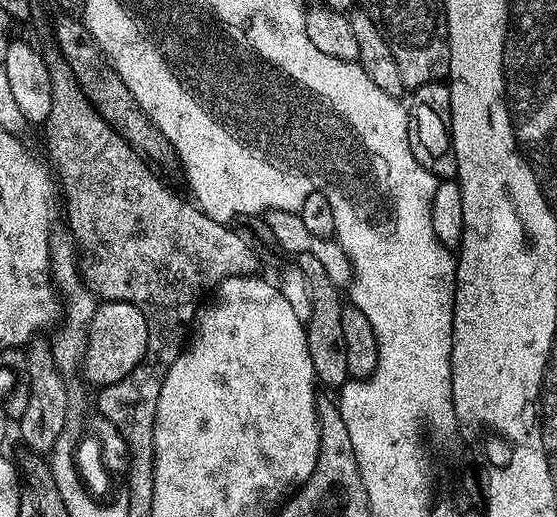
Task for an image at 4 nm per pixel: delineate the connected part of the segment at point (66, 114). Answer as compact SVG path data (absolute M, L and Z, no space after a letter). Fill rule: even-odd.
M50 44L46 48L43 47L42 53L48 65L48 71L50 72L50 88L52 89L50 116L42 124L44 138L48 141L49 159L47 158L47 161L50 163L50 166L50 161L52 161L53 167L51 166L51 169L54 171L55 181L58 183L59 193L60 190L64 193L64 210L68 213L66 226L67 229L71 230L72 239L76 242L81 279L84 285L96 295L97 299L106 302L133 302L142 312L142 316L146 316L148 352L145 354L144 359L128 373L131 378L140 378L140 382L125 382L124 379L118 380L112 386L101 389L100 393L102 393L104 398L108 398L108 402L156 402L160 395L164 374L170 368L170 364L174 364L174 360L179 356L182 347L185 345L186 339L190 334L190 327L195 319L202 299L209 292L215 291L216 287L228 278L247 278L255 275L257 273L256 254L252 251L251 244L238 231L231 230L233 228L231 225L219 222L218 220L210 220L210 216L206 216L200 210L199 206L193 204L191 201L188 201L189 203L183 202L170 187L164 186L163 180L155 174L157 171L145 161L142 155L131 144L126 140L122 140L122 136L118 136L118 132L114 132L114 128L110 128L108 121L105 118L101 118L99 112L90 104L90 100L82 92L82 88L70 68L70 64L64 59L63 53L58 45Z

